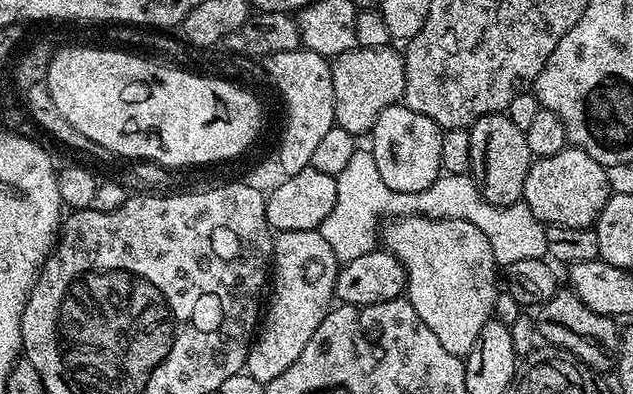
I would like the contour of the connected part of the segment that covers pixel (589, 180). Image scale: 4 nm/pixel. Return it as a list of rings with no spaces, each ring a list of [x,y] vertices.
[[[575,147],[558,151],[558,155],[537,157],[526,175],[523,204],[528,205],[530,211],[534,211],[534,215],[545,226],[591,229],[610,196],[608,173],[609,170],[600,165],[598,159],[590,159],[586,151]]]

